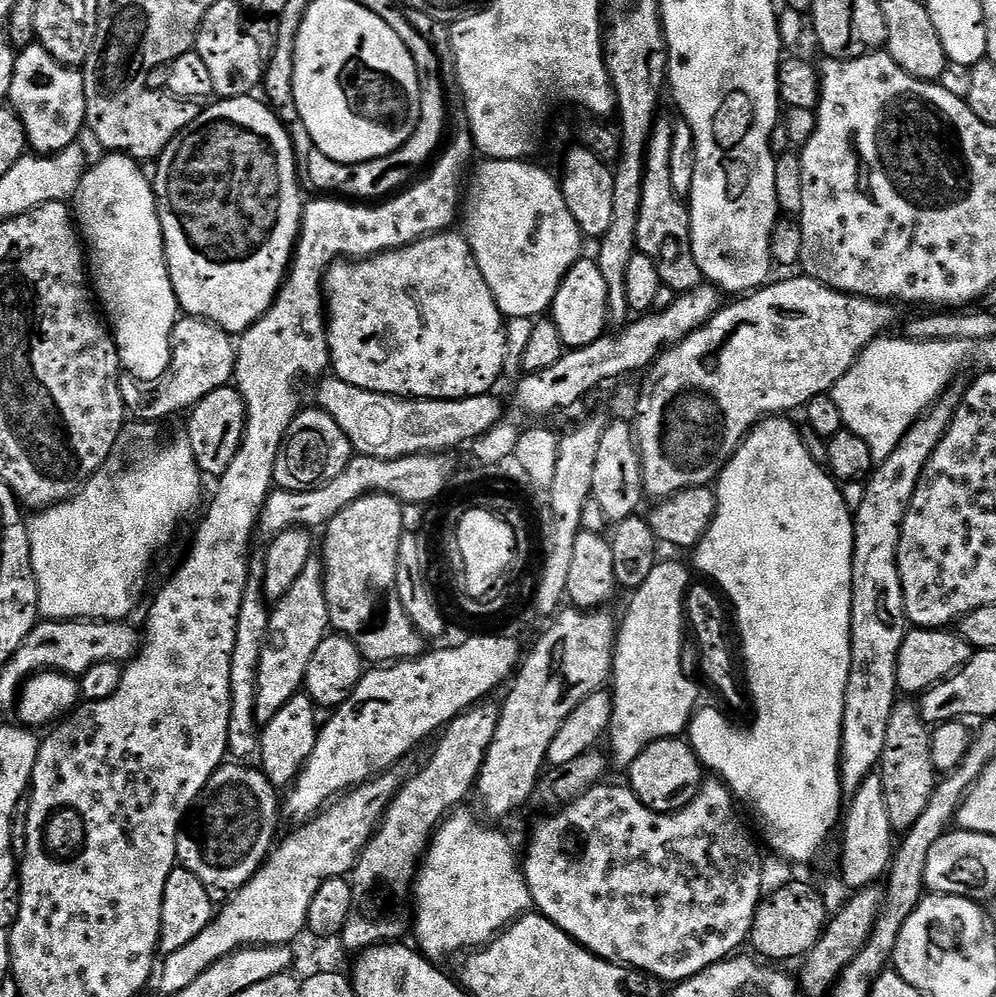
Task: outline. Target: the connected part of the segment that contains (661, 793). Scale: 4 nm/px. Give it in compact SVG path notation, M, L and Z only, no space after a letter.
M673 738L646 746L646 750L634 758L626 776L633 794L650 810L676 812L679 808L685 808L699 794L700 785L706 779L706 769L687 739Z

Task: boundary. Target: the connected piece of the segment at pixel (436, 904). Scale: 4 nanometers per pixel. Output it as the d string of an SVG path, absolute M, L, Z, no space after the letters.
M455 809L437 828L413 885L415 943L429 958L448 956L463 948L475 950L533 907L511 842L502 833L479 824L466 809Z

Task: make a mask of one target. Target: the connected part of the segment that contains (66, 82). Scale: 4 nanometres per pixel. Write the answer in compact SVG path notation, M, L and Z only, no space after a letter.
M39 42L16 52L14 74L8 91L10 107L26 126L28 148L41 156L52 156L77 143L86 128L84 73L58 62Z

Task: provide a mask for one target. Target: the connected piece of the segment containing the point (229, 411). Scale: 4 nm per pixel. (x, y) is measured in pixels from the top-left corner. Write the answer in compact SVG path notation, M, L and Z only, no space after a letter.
M229 386L214 390L214 394L206 394L202 402L190 409L188 418L186 439L192 447L196 465L200 467L201 473L212 478L226 474L226 470L230 470L230 462L234 462L234 454L238 454L242 446L244 427L248 421L248 408L244 405L239 388Z

